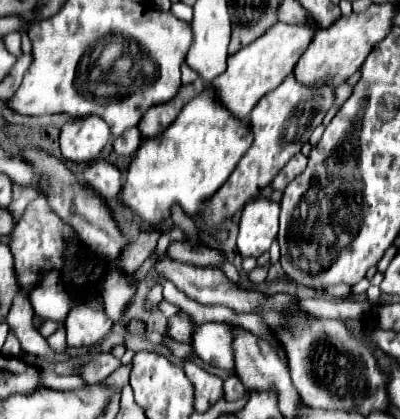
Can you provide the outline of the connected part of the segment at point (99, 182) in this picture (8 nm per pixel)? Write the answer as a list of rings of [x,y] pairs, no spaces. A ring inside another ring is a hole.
[[[99,160],[95,164],[89,164],[85,168],[85,180],[91,188],[95,188],[95,192],[99,192],[101,196],[107,196],[109,200],[117,198],[121,188],[123,188],[123,180],[121,180],[121,172],[117,166]]]

